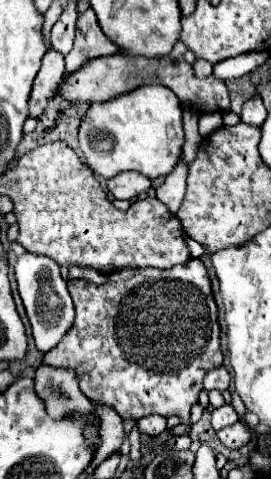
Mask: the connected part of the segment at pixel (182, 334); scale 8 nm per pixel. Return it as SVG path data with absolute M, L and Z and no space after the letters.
M200 259L170 269L120 269L114 271L106 285L94 285L86 279L70 279L68 291L76 307L74 325L64 339L44 355L44 363L52 367L70 367L78 373L80 389L94 403L112 407L122 419L138 419L158 413L162 417L180 417L190 425L190 407L202 391L202 377L208 369L220 367L224 361L220 349L220 325L210 279Z

